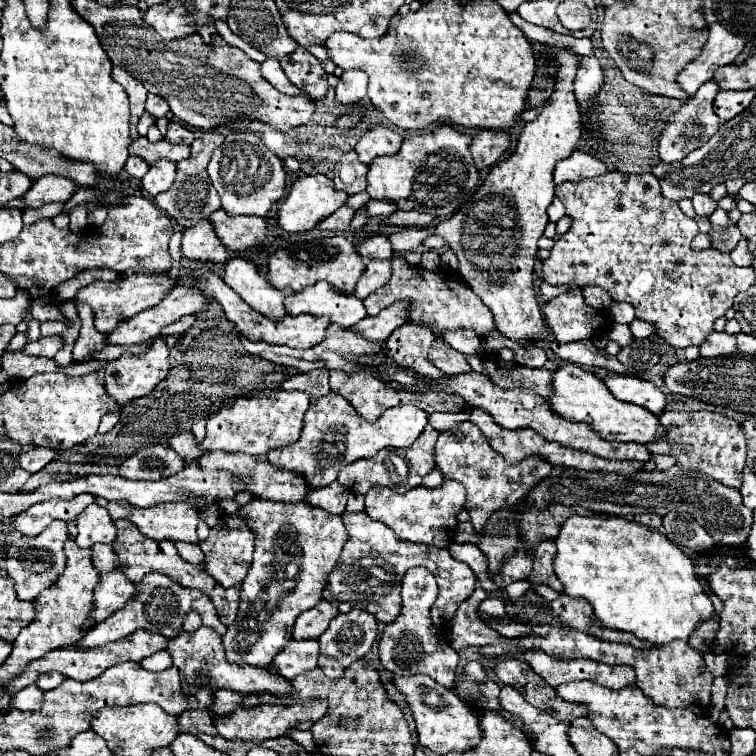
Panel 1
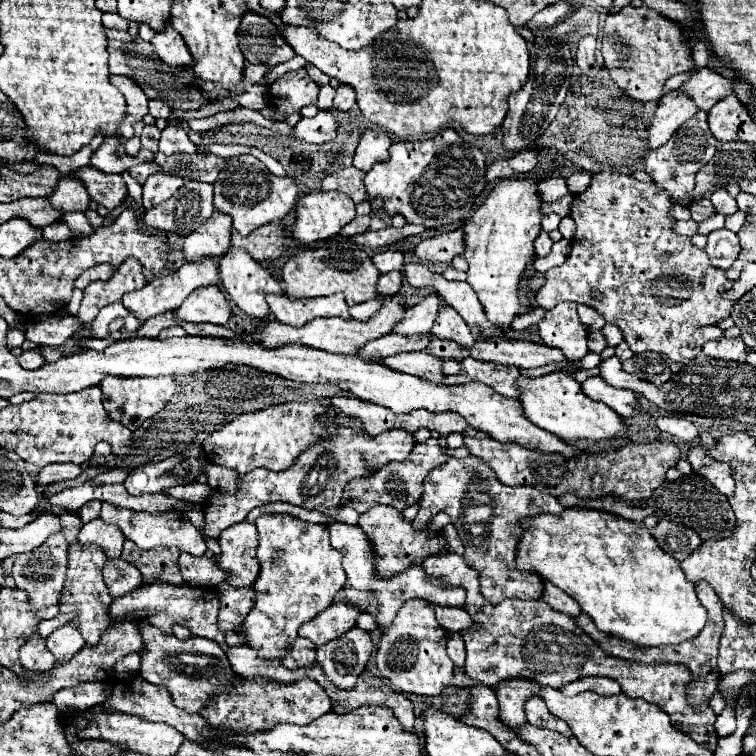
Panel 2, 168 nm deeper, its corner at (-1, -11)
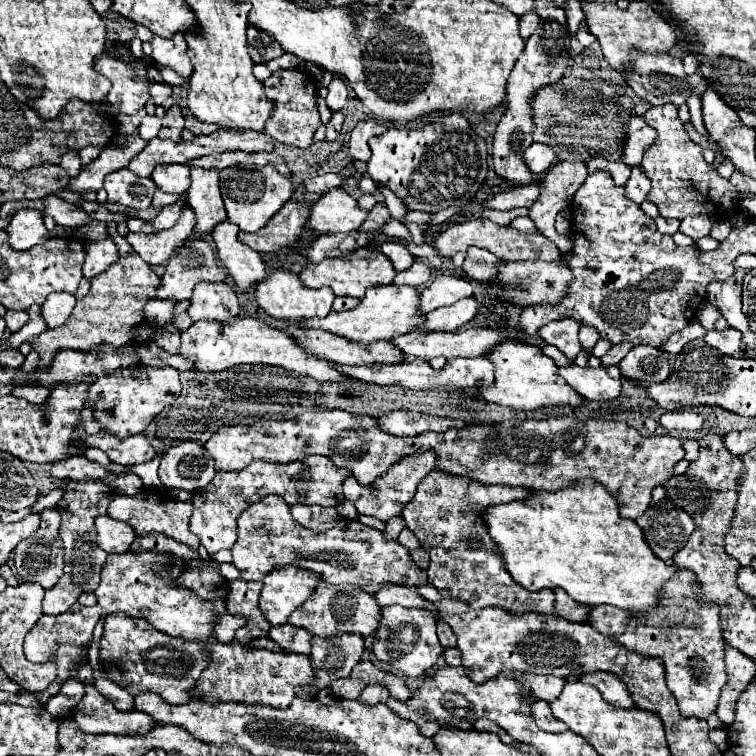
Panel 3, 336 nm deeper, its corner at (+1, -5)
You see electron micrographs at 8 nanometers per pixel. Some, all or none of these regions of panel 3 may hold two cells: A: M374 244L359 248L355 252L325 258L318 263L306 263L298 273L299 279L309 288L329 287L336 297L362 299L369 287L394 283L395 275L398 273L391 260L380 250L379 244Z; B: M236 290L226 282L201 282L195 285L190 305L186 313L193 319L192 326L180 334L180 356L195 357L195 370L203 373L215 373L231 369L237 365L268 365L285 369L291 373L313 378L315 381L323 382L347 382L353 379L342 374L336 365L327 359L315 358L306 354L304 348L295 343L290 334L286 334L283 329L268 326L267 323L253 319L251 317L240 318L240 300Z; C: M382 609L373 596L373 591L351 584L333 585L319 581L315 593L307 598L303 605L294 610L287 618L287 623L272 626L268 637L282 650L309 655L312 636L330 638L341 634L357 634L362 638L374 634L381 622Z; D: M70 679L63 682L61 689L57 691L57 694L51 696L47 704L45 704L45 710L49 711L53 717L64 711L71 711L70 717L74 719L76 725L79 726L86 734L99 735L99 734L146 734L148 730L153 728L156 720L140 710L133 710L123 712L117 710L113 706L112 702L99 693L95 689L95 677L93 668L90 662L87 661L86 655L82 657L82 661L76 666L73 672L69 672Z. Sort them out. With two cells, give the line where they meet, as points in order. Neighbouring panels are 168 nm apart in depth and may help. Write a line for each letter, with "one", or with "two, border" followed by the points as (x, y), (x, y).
A: one
B: two, border (238, 318), (224, 322), (205, 318), (194, 321)
C: two, border (285, 623), (302, 627), (312, 635)
D: two, border (70, 679), (80, 681), (83, 684), (84, 690), (78, 703), (69, 710)

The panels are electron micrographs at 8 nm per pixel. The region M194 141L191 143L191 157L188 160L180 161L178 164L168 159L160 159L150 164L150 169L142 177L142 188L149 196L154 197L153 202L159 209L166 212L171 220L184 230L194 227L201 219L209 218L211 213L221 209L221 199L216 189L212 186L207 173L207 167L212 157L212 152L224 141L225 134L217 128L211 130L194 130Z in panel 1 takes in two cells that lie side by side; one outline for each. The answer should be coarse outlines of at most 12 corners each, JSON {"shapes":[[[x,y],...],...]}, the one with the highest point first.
{"shapes":[[[194,130],[191,157],[153,202],[184,230],[221,209],[207,167],[224,141]],[[160,159],[150,164],[142,188],[155,197],[172,188],[177,163]]]}

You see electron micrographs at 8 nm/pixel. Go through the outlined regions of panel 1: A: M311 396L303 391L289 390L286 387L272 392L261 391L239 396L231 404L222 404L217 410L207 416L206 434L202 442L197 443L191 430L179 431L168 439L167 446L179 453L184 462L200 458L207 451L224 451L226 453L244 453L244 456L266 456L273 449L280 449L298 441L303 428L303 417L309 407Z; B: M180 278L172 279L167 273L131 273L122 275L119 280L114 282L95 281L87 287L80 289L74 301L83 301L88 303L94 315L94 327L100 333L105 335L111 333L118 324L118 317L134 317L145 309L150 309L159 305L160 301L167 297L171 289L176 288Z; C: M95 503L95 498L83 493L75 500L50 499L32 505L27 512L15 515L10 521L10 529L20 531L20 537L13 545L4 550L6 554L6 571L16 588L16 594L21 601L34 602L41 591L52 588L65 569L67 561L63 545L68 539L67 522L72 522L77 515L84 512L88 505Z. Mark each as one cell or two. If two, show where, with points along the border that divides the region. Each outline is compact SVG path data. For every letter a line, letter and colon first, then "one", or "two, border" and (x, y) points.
A: one
B: one
C: two, border (66, 522), (61, 519), (55, 519), (38, 534), (23, 536)

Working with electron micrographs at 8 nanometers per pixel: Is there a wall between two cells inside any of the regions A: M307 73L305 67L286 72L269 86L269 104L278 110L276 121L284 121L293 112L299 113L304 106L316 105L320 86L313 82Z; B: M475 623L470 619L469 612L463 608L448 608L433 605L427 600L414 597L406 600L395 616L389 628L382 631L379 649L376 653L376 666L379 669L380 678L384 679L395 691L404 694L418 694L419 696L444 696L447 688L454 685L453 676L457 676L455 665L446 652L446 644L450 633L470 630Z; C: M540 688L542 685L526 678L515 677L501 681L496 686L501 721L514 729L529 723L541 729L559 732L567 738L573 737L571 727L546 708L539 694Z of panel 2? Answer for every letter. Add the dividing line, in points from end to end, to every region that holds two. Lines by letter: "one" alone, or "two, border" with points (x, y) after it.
A: one
B: two, border (435, 605), (436, 621), (449, 633)
C: two, border (538, 694), (532, 694), (523, 704), (527, 723)

